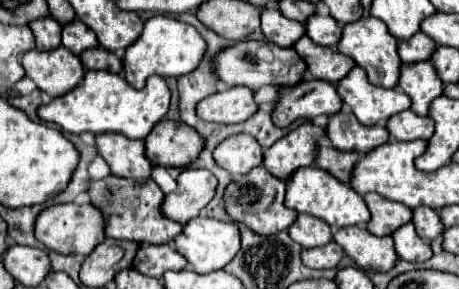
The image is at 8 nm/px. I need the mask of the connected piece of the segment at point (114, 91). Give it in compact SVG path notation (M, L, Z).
M89 69L83 75L83 81L69 93L51 99L51 103L41 105L37 115L43 121L57 123L67 133L121 133L129 139L145 139L157 121L167 115L171 93L163 77L153 75L147 79L143 89L133 89L117 73Z

